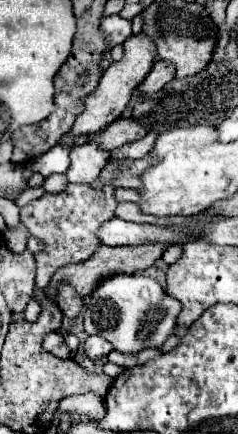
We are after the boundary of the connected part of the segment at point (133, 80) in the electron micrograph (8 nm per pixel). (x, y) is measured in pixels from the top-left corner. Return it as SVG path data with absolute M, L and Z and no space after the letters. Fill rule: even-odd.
M138 33L138 35L132 35L128 37L128 41L124 43L124 57L116 63L112 63L100 77L98 81L98 87L94 93L88 93L84 99L82 99L82 111L80 115L76 117L74 121L74 127L70 129L70 133L66 133L66 137L62 137L62 141L58 141L60 145L74 145L74 141L82 135L96 135L98 131L102 131L106 125L110 125L112 121L116 121L120 117L120 113L124 111L124 107L128 105L130 101L130 93L144 81L146 73L150 71L152 63L156 61L156 49L154 49L154 43L150 41L150 37L146 37L144 33Z

